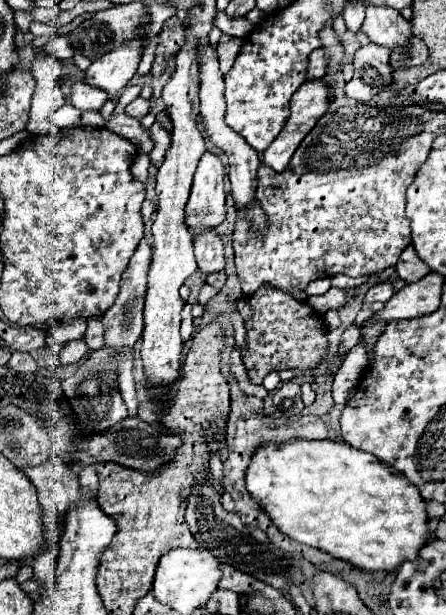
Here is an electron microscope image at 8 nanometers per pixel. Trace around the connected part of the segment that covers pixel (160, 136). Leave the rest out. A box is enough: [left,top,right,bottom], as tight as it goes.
[149,122,170,164]

